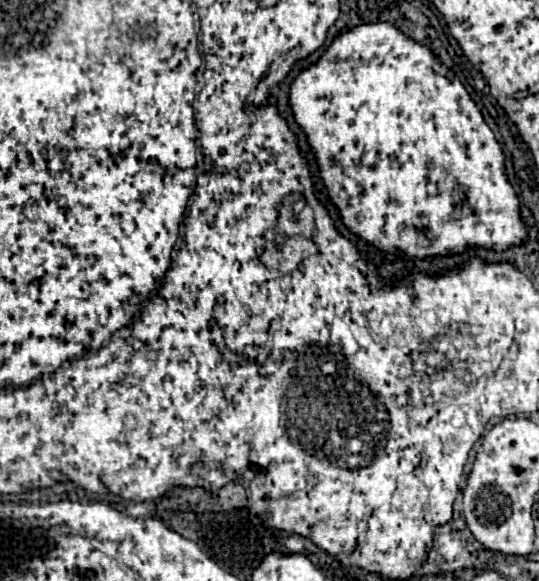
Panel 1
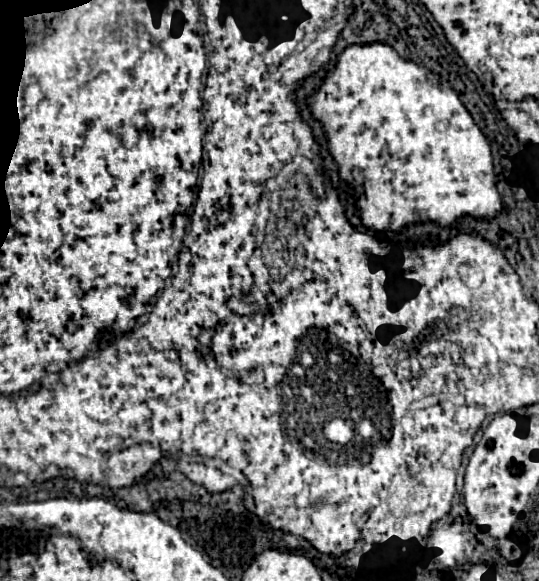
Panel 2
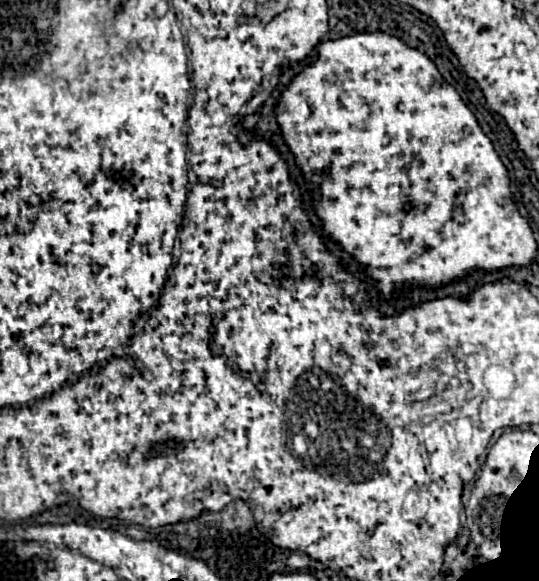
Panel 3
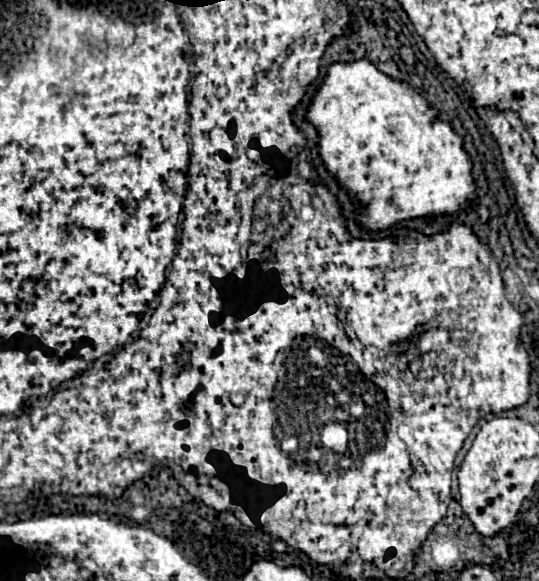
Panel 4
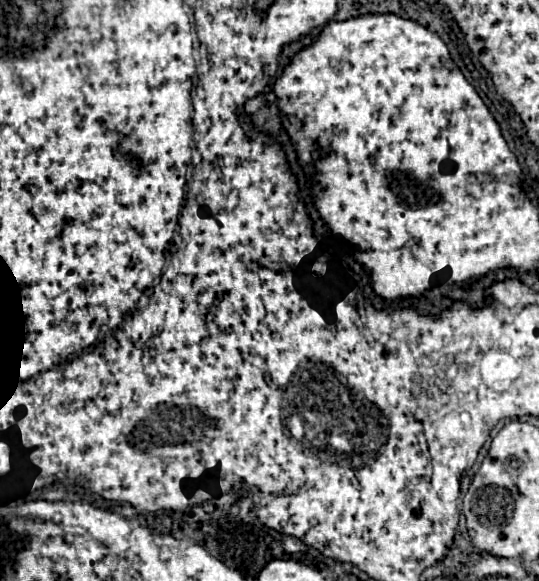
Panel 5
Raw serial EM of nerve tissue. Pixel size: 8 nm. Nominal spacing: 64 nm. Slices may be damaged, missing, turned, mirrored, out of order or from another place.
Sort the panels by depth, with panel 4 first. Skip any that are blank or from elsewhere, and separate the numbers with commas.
4, 2, 1, 3, 5

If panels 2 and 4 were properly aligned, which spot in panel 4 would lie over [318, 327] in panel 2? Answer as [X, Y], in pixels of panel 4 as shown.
[309, 338]

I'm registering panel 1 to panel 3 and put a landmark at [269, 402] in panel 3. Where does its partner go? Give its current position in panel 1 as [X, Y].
[268, 385]

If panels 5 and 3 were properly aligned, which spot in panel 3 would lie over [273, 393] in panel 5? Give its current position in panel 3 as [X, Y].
[274, 410]

